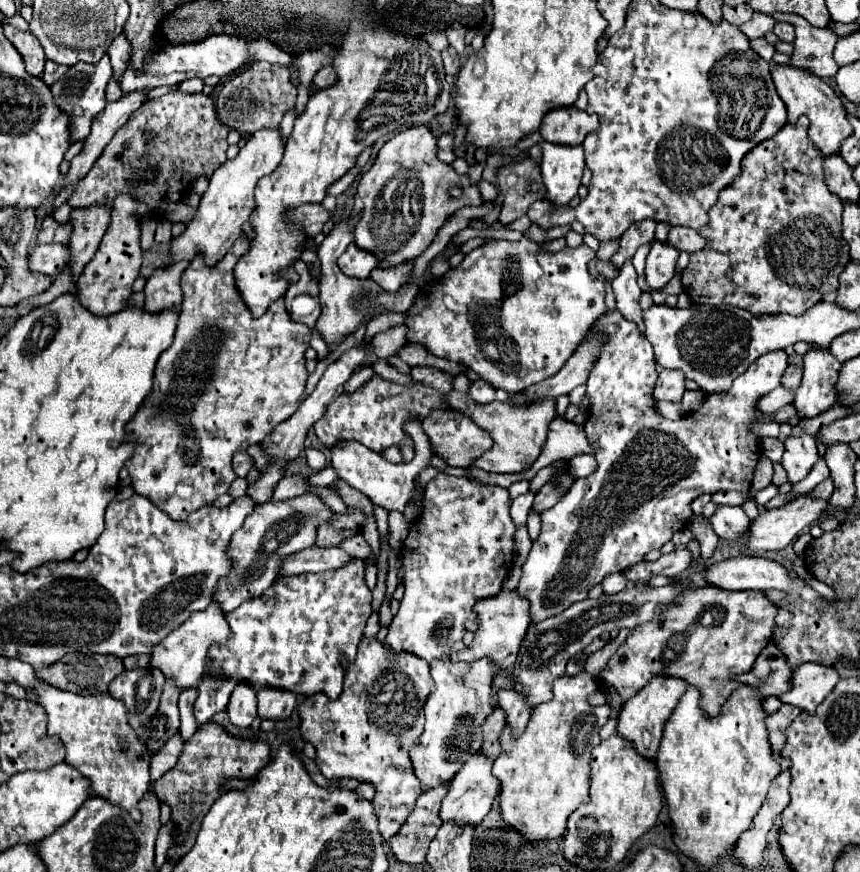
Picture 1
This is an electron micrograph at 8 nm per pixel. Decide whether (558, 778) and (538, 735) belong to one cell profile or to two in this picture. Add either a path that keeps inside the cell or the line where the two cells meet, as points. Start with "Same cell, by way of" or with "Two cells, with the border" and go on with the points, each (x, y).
Same cell, by way of (552, 756)

